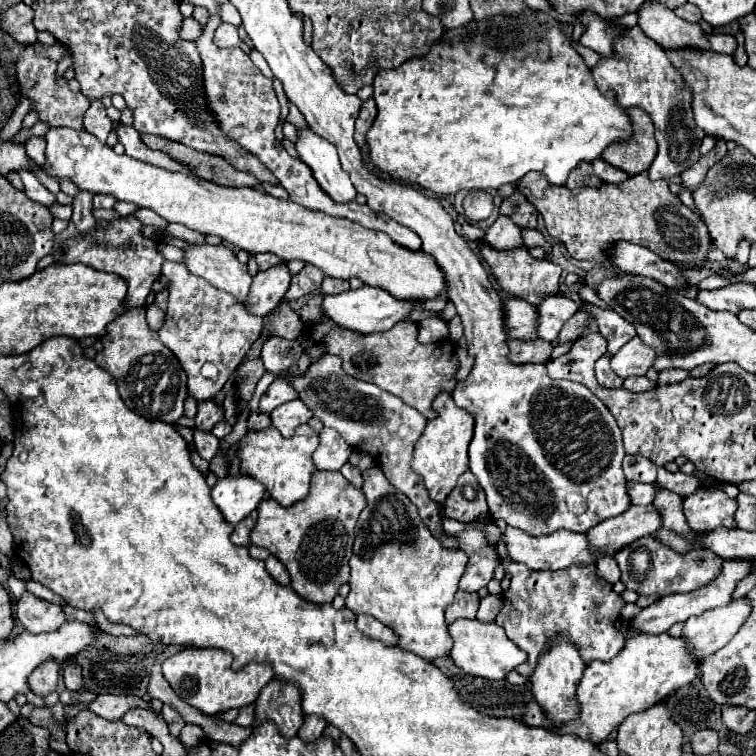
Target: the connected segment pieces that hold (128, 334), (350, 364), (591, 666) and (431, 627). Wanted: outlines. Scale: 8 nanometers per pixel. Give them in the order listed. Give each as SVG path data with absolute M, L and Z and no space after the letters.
M132 309L116 317L100 341L104 349L94 357L94 361L116 379L126 407L150 421L176 423L184 413L184 401L188 397L186 373L176 361L176 355L172 355L160 343L158 335L148 329L146 309Z
M322 317L320 323L312 323L308 327L308 337L316 343L324 343L330 355L338 355L342 359L344 371L356 379L370 381L380 389L400 397L406 405L418 409L426 419L432 419L436 413L432 409L432 401L440 391L452 393L456 379L456 351L452 341L440 343L418 343L418 327L412 321L402 321L384 333L362 335L350 329L336 325L330 317Z
M668 633L660 635L634 635L626 641L624 649L616 653L610 661L592 661L584 669L584 677L576 691L576 703L580 707L580 715L574 721L554 723L540 709L536 699L532 699L522 715L522 721L528 727L546 727L558 735L572 733L594 745L600 745L608 739L608 735L620 727L620 723L638 711L644 711L664 697L672 695L680 687L688 685L696 679L696 665L686 651L686 643L682 637L672 637Z
M372 467L362 471L362 491L366 495L366 507L360 513L356 525L356 541L350 557L352 577L350 577L350 593L346 597L346 607L356 615L366 613L394 629L400 637L398 647L420 655L430 661L434 657L448 655L452 649L452 639L448 627L444 623L444 609L454 601L454 593L458 591L458 581L466 567L466 553L462 549L444 547L430 529L422 523L416 505L386 479L380 467Z

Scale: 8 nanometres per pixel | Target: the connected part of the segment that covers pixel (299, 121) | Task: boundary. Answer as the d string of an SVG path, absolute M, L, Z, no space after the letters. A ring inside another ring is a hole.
M289 102L289 114L286 120L292 123L297 129L308 127L308 124L303 115L300 113L298 108L291 102Z

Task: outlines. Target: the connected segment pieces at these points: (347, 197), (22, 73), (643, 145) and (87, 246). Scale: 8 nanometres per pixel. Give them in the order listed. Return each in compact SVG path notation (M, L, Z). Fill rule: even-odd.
M310 129L298 131L296 151L300 159L312 169L314 179L322 187L322 191L336 203L354 201L358 191L354 189L348 173L340 167L336 147Z
M28 45L22 51L22 55L16 63L16 73L18 73L20 87L22 87L22 95L26 95L28 99L34 101L34 111L38 113L40 121L48 123L50 129L54 129L54 127L72 127L76 131L84 131L82 117L84 117L86 109L90 107L90 101L82 93L70 91L68 81L64 77L56 75L56 67L58 67L56 61L52 61L50 57L40 57L40 53L36 53Z
M638 107L628 109L628 115L632 117L634 135L628 143L622 145L610 145L602 159L610 165L626 171L630 177L634 173L648 171L648 165L652 165L652 157L656 157L656 139L654 139L654 125L648 113L644 113Z
M128 215L126 219L112 221L108 229L92 229L88 233L82 233L64 245L64 257L60 259L60 263L84 263L92 269L120 275L128 283L128 307L140 307L144 305L150 287L158 279L160 267L164 263L164 257L158 253L156 243L152 239L144 239L140 235L140 227L140 221Z

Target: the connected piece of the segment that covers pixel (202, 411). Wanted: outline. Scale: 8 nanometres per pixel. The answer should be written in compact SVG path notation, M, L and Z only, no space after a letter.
M202 401L198 403L198 415L196 415L196 429L210 431L212 425L216 425L220 419L224 419L224 409L218 407L214 401Z

